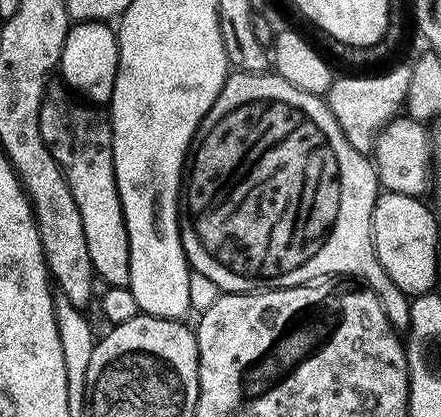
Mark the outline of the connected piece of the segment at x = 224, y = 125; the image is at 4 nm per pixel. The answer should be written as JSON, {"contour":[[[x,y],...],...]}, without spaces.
{"contour":[[[236,71],[224,83],[224,90],[210,107],[207,117],[200,123],[198,140],[190,153],[190,168],[186,173],[186,200],[182,205],[180,238],[189,266],[216,283],[221,294],[254,293],[265,289],[289,289],[295,285],[315,283],[321,279],[359,279],[373,289],[377,297],[401,296],[400,288],[386,275],[372,242],[372,212],[378,196],[376,166],[365,154],[354,151],[338,127],[338,119],[330,111],[327,100],[315,93],[302,91],[275,72],[248,73]]]}

